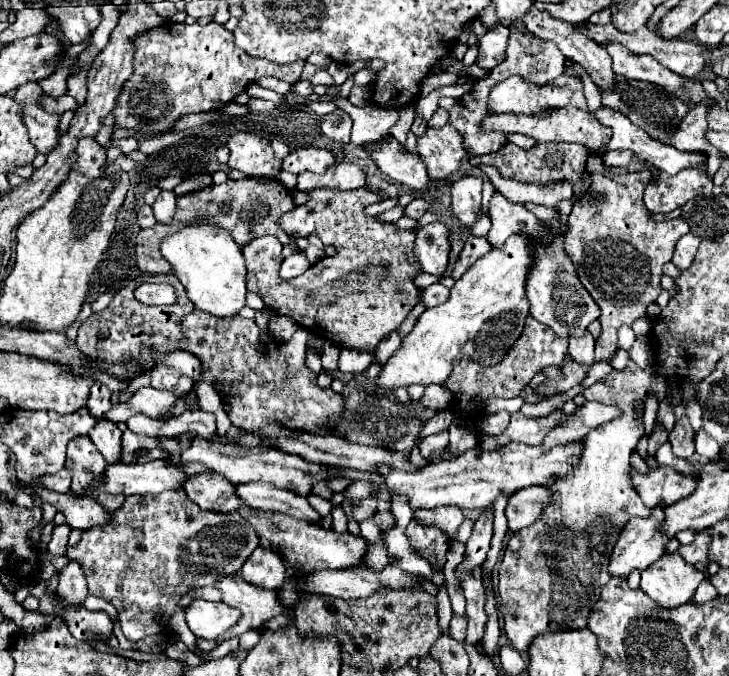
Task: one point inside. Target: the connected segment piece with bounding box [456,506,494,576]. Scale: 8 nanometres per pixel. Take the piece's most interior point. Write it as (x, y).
(477, 548)

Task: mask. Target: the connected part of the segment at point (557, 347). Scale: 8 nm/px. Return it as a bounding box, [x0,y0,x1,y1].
[444,316,568,410]

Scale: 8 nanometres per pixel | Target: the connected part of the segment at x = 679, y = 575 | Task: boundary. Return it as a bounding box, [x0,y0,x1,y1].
[640,554,708,608]

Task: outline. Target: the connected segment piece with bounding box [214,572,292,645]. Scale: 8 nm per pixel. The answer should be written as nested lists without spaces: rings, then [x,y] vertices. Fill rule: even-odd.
[[[240,572],[224,574],[224,578],[218,580],[214,586],[222,592],[224,604],[238,608],[242,612],[238,626],[232,626],[230,630],[218,636],[215,639],[216,645],[234,636],[240,636],[250,628],[260,628],[272,616],[278,616],[278,614],[292,616],[292,612],[286,612],[276,600],[276,590],[266,590],[256,584],[250,584],[242,578]]]

